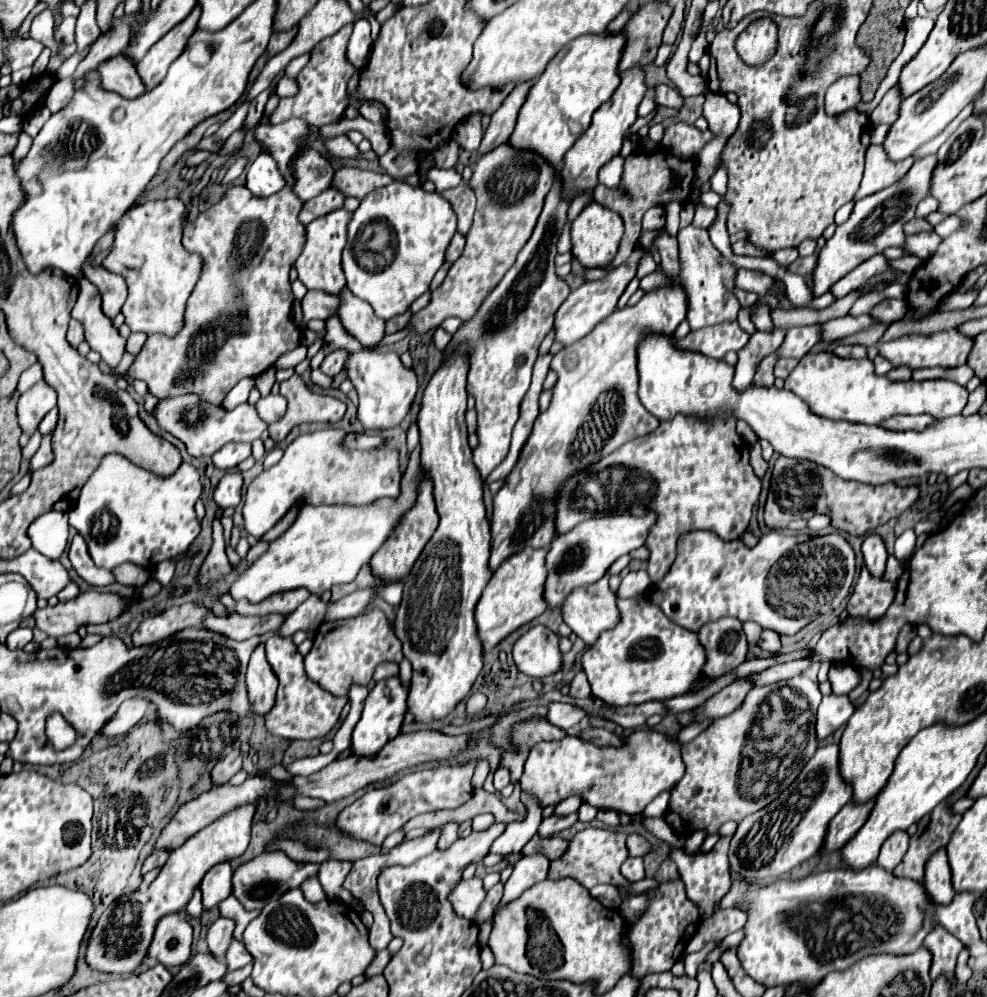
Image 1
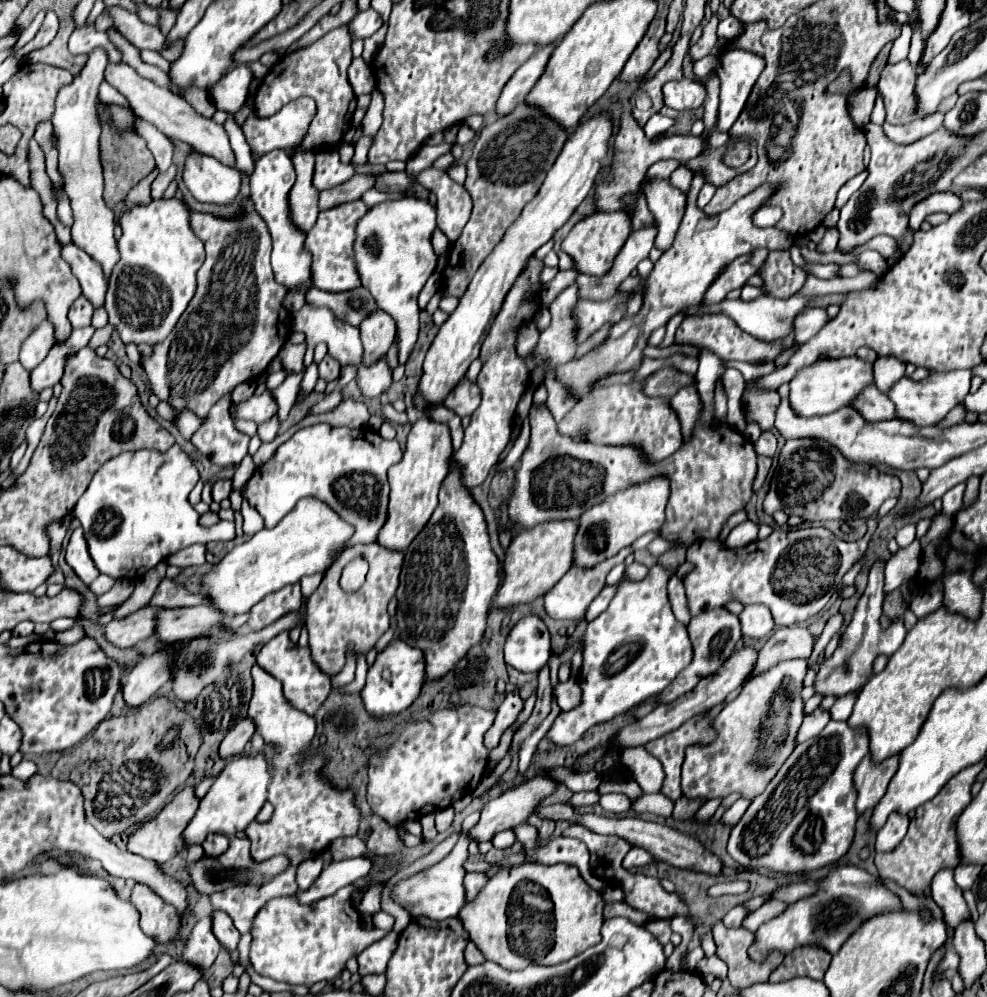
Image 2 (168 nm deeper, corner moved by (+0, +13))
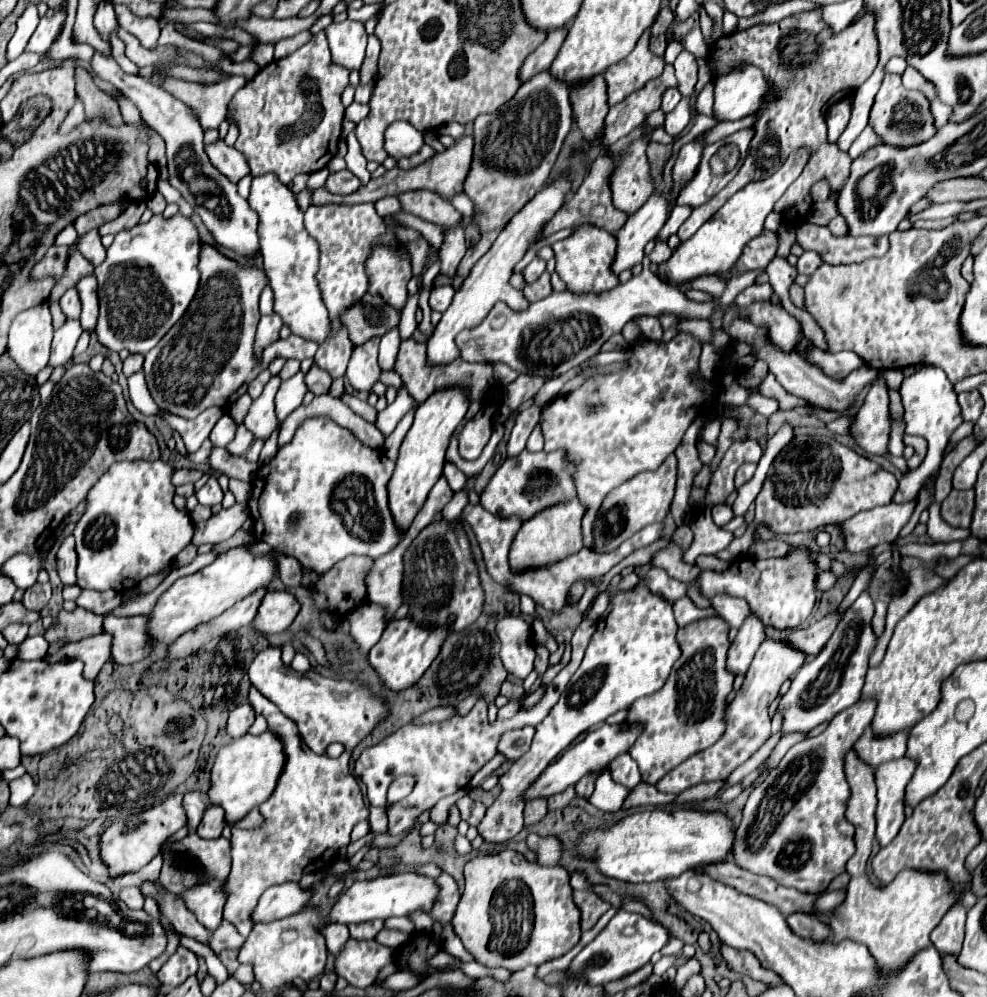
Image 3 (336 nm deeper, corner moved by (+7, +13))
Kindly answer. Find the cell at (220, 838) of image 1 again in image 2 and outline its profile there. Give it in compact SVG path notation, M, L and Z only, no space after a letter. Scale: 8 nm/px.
M258 752L254 756L240 756L232 758L216 782L212 784L210 792L202 798L200 808L190 822L190 826L184 830L184 842L186 844L202 844L204 838L212 832L222 832L226 836L234 836L236 832L246 830L246 826L256 818L260 808L266 802L270 784L270 770L264 752Z

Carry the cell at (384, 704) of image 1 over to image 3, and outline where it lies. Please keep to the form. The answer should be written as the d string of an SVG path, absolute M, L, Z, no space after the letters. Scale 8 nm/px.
M409 618L393 620L385 628L381 640L371 648L371 652L367 656L369 666L377 672L381 684L387 690L403 692L405 688L411 688L425 674L425 668L429 668L429 664L435 660L441 644L447 636L447 628L449 628L449 624L439 626L435 630L429 630L429 628L419 628Z

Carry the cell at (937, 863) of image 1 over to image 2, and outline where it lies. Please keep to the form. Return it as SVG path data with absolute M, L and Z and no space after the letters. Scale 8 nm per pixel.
M942 870L932 880L932 898L944 912L944 922L954 930L970 920L970 910L962 898L962 888L954 882L954 870Z

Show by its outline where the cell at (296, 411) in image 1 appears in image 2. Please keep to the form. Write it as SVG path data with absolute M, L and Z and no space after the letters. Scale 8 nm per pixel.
M276 416L272 420L268 420L268 422L264 422L264 424L258 426L258 438L262 442L272 442L274 436L276 436L276 432L278 432L278 418Z

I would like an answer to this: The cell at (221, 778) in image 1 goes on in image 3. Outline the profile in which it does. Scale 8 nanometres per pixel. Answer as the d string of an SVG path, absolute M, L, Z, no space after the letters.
M243 704L243 706L237 706L231 714L229 714L229 720L227 720L227 734L231 738L241 738L247 734L247 730L251 728L255 720L255 712L249 704Z

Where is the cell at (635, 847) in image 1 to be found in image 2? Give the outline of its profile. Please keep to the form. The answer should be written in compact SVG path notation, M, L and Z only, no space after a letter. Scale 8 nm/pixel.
M554 804L554 806L538 806L536 812L542 816L542 818L552 818L552 820L568 820L572 824L580 824L580 826L586 826L588 830L592 832L600 832L600 834L616 834L624 840L628 840L632 846L642 846L646 848L654 858L662 860L662 862L668 862L676 868L684 868L684 870L692 870L692 872L702 872L702 874L710 874L710 876L716 876L720 874L722 870L722 860L712 854L710 850L706 850L696 838L692 836L686 836L686 834L680 834L668 826L662 826L662 824L656 824L656 822L646 822L646 820L640 820L640 818L606 818L606 816L598 816L594 812L586 812L586 814L578 814L572 806L566 806L566 804Z

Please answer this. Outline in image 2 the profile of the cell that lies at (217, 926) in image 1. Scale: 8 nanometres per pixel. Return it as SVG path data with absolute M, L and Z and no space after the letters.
M206 916L206 918L202 918L202 920L194 926L192 934L190 934L188 940L186 940L184 952L182 952L182 956L180 956L182 962L188 962L188 964L192 964L192 966L196 966L196 968L200 968L200 970L206 970L206 968L212 966L212 962L216 960L218 950L220 950L222 946L220 946L220 942L216 940L216 936L212 934L210 924L212 924L212 920L210 920L210 916Z

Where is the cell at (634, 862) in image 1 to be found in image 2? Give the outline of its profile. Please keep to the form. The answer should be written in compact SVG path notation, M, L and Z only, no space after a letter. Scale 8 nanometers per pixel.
M632 846L630 852L624 856L622 866L624 866L626 870L630 870L630 868L642 868L642 866L648 866L648 864L652 864L652 862L656 862L656 858L654 858L650 852L646 852L644 848Z

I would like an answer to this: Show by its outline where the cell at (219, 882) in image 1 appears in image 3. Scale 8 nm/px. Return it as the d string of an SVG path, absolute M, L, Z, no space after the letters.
M213 806L213 808L207 808L205 810L205 816L197 828L197 834L201 838L219 838L221 832L223 832L223 826L225 826L225 818L223 818L223 810Z

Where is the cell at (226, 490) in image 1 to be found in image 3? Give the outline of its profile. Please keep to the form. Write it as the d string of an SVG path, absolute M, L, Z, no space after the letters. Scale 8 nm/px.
M211 476L211 478L207 480L207 484L205 484L195 496L197 496L199 504L203 504L203 506L215 506L215 504L221 504L221 500L223 500L223 490L221 490L217 478Z

